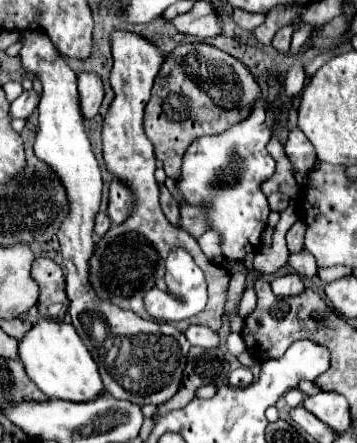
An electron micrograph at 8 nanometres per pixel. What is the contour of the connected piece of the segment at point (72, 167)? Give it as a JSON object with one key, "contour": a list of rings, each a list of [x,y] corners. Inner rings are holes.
{"contour":[[[23,32],[23,46],[19,50],[19,58],[21,64],[27,72],[35,74],[41,84],[43,84],[43,94],[41,94],[41,102],[39,102],[39,132],[35,138],[35,156],[43,162],[47,162],[57,176],[63,180],[63,186],[67,190],[69,196],[69,216],[67,220],[61,224],[59,228],[59,242],[61,242],[61,252],[63,252],[63,262],[67,268],[67,296],[69,296],[69,314],[71,314],[71,322],[77,330],[77,334],[81,336],[81,340],[85,342],[87,350],[91,352],[93,360],[99,366],[101,378],[103,378],[103,386],[105,390],[119,398],[119,400],[129,400],[133,404],[163,404],[167,402],[179,388],[181,382],[181,374],[185,368],[185,358],[187,352],[191,348],[191,344],[187,342],[185,334],[179,332],[177,328],[163,324],[163,322],[155,322],[155,320],[141,320],[135,312],[131,310],[123,310],[119,306],[107,304],[103,300],[99,300],[95,296],[95,292],[89,286],[87,280],[87,260],[93,252],[93,218],[99,210],[101,204],[101,188],[103,188],[103,180],[101,180],[101,170],[99,164],[93,156],[89,138],[83,130],[83,116],[79,110],[79,96],[77,96],[77,74],[67,66],[67,62],[63,60],[63,56],[57,52],[55,44],[51,42],[51,38],[47,34],[29,34]]]}

